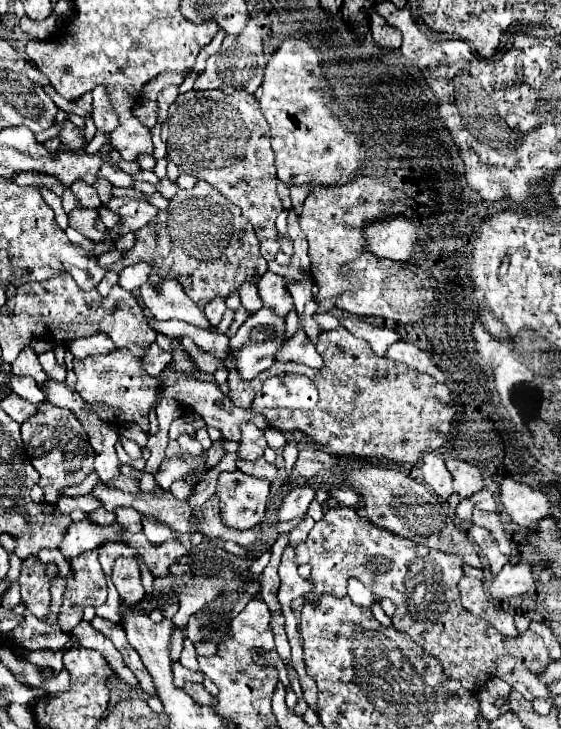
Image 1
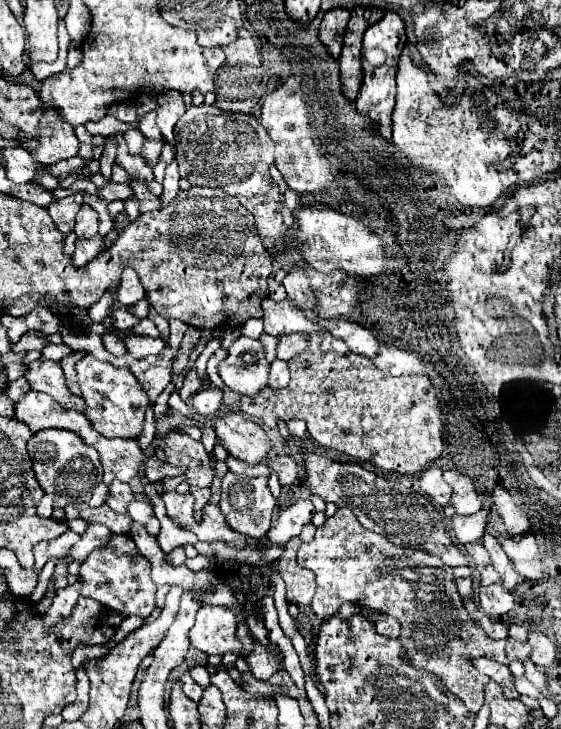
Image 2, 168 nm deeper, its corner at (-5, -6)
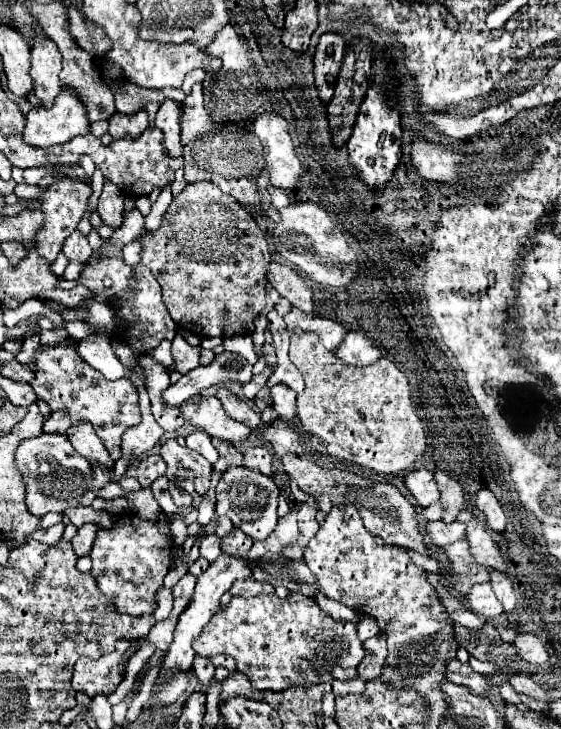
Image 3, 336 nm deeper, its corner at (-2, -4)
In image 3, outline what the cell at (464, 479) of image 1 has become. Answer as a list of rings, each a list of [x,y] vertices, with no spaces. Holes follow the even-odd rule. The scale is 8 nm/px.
[[[437,471],[435,473],[435,481],[439,483],[439,489],[441,489],[441,503],[445,507],[445,517],[443,521],[449,521],[453,523],[459,515],[459,511],[465,507],[465,493],[463,493],[463,487],[459,481],[455,481],[451,475],[443,473],[443,471]]]

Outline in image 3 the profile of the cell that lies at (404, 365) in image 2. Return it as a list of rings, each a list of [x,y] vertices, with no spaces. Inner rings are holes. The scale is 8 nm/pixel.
[[[349,333],[347,341],[343,341],[339,349],[335,349],[335,355],[355,367],[373,365],[379,359],[383,359],[381,349],[373,341],[369,341],[365,335],[359,335],[359,333]]]

